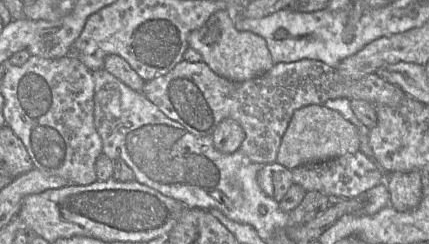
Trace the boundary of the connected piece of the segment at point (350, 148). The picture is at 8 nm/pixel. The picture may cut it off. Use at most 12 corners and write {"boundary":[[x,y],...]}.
{"boundary":[[324,105],[293,113],[276,161],[291,170],[360,151],[355,125]]}

